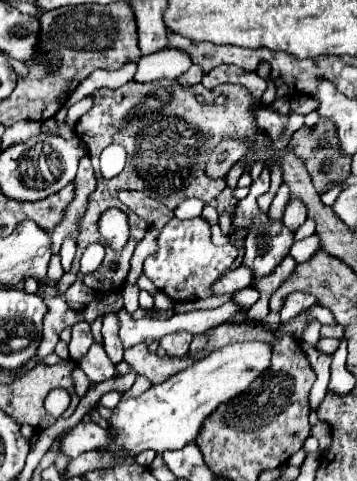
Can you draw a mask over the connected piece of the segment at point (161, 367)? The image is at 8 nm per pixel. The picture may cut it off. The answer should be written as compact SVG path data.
M138 344L138 346L132 346L132 348L124 350L124 360L140 376L146 376L152 384L160 384L160 382L168 380L172 374L184 370L184 366L188 366L192 362L192 358L188 358L188 356L172 358L172 356L150 354L146 350L146 344Z

